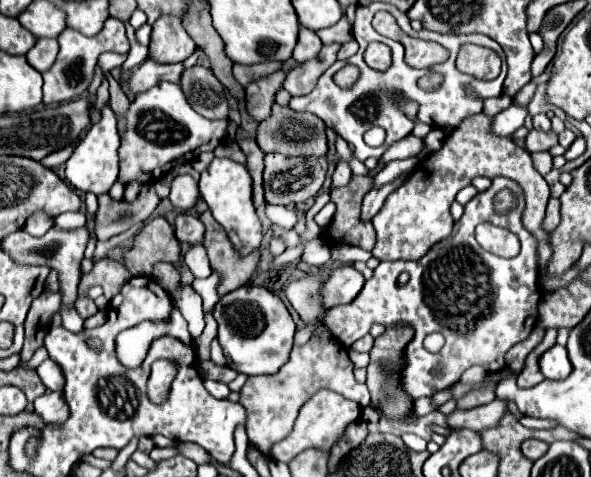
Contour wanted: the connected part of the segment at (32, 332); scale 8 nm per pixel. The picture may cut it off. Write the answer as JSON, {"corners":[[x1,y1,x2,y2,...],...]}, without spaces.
{"corners":[[43,290,41,296,33,300,27,320,25,320,25,344,21,350,21,362,29,362,33,352,41,346,39,336,37,336,41,316,45,316,45,320,51,320,51,316,59,310,59,306,61,306,61,292]]}

